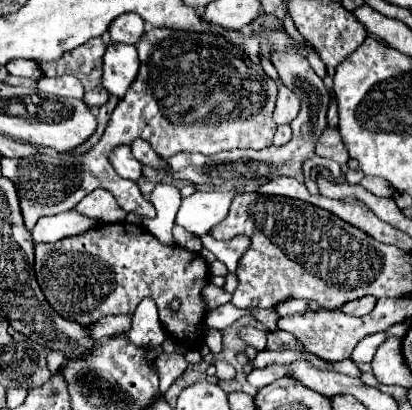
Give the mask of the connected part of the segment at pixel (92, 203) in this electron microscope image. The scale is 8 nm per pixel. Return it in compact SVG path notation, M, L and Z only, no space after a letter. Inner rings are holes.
M93 190L91 194L87 194L79 204L77 210L85 216L91 218L101 218L103 222L121 222L125 220L127 212L117 204L115 196L109 190Z

